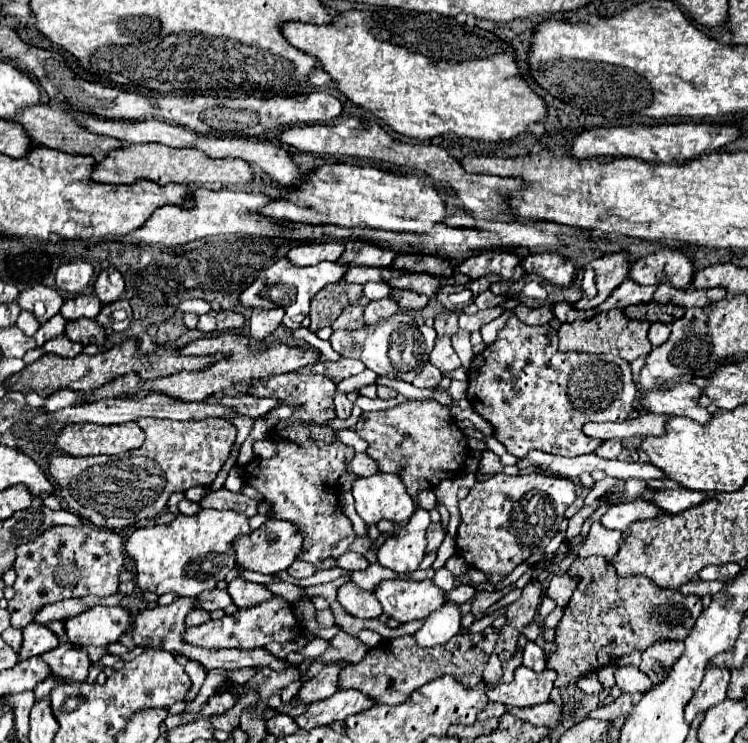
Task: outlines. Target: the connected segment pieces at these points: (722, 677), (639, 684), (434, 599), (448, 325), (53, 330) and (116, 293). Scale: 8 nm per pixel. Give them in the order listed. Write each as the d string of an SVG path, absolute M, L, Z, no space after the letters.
M707 669L701 687L695 691L693 699L685 707L685 719L687 725L695 719L699 711L707 711L709 707L721 703L727 697L727 685L729 685L729 669Z
M631 665L617 667L615 679L617 679L617 687L621 689L621 693L641 693L643 695L653 687L651 679Z
M389 579L381 581L373 595L383 607L383 613L409 623L415 619L425 619L431 611L439 609L445 603L445 591L435 587L431 579L425 581L401 581Z
M443 311L435 317L435 331L437 335L455 335L459 331L459 325L457 325L457 317L459 313L457 311Z
M55 315L55 317L51 317L45 325L41 325L39 331L35 333L37 347L41 347L43 343L47 343L49 339L55 339L55 337L63 335L63 331L65 331L65 323L67 323L67 321L65 321L61 315Z
M113 265L105 267L105 269L99 273L97 281L95 281L95 295L99 297L99 301L101 301L103 305L109 305L109 303L113 303L113 301L119 301L121 295L123 295L123 291L125 291L123 275L121 275Z

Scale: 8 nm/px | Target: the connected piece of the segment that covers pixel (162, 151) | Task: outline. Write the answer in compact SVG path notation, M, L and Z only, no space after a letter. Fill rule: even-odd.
M147 143L147 145L125 145L123 149L115 149L105 161L95 165L91 175L93 181L99 183L125 183L131 185L139 179L149 179L159 185L167 183L185 183L185 185L199 185L199 183L223 183L223 185L249 185L255 173L247 161L239 159L211 159L199 149L173 149L161 143Z

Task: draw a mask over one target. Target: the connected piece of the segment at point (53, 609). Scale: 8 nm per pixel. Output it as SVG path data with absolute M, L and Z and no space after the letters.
M111 595L111 597L81 597L81 599L71 599L71 601L57 601L55 605L45 605L43 609L39 609L39 613L35 613L33 621L47 625L51 621L67 621L79 613L83 613L85 609L97 607L97 605L119 605L121 595Z

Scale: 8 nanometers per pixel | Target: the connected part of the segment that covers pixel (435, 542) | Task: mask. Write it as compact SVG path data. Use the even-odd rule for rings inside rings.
M439 523L429 525L429 529L427 529L427 555L435 553L435 551L439 549L439 545L441 545L443 537L445 537L445 531L441 529L441 525L439 525Z

